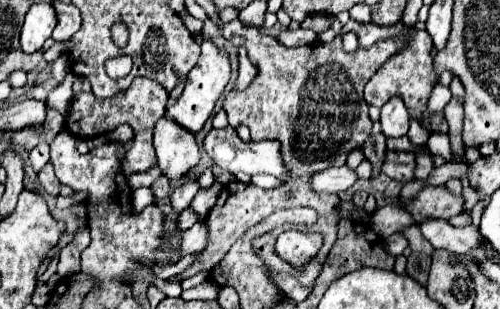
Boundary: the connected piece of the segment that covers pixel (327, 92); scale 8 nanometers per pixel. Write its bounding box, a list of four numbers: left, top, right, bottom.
[176,20,406,280]

